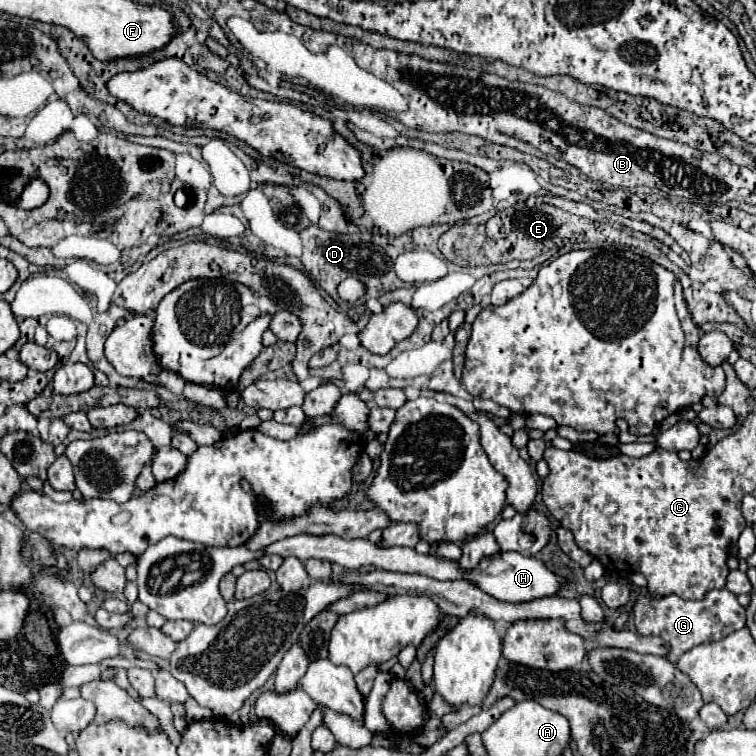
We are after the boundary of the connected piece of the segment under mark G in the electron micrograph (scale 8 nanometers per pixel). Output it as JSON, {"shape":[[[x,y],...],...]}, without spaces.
{"shape":[[[711,590],[701,600],[685,600],[677,594],[669,596],[651,596],[639,594],[633,604],[633,622],[641,636],[661,636],[671,652],[667,660],[675,662],[687,650],[725,638],[727,634],[741,630],[745,626],[745,608],[737,602],[737,596],[729,590]]]}

